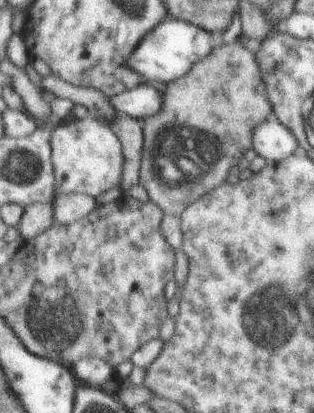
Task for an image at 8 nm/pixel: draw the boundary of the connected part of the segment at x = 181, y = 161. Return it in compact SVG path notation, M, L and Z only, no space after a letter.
M238 40L216 46L208 57L196 61L190 73L165 86L162 111L142 121L145 152L139 183L165 213L180 217L187 207L192 207L198 199L202 199L204 193L208 194L226 183L230 171L234 171L234 167L238 167L242 161L244 152L253 149L253 145L242 145L242 141L226 141L226 135L246 135L246 141L253 141L254 127L265 122L274 111L257 53L248 51L244 43Z

